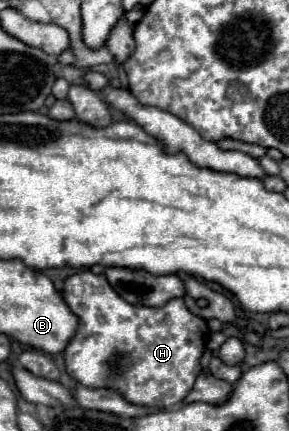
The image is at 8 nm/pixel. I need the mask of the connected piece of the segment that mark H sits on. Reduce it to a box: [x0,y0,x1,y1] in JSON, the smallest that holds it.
[62,271,210,411]

